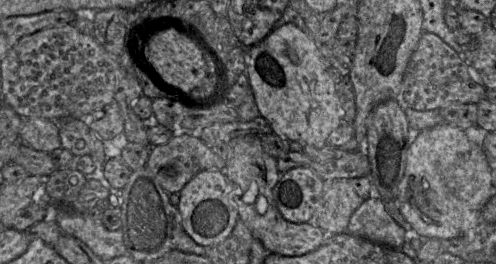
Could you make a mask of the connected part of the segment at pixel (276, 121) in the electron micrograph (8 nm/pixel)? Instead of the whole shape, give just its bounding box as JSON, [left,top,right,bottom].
[245,23,342,148]

